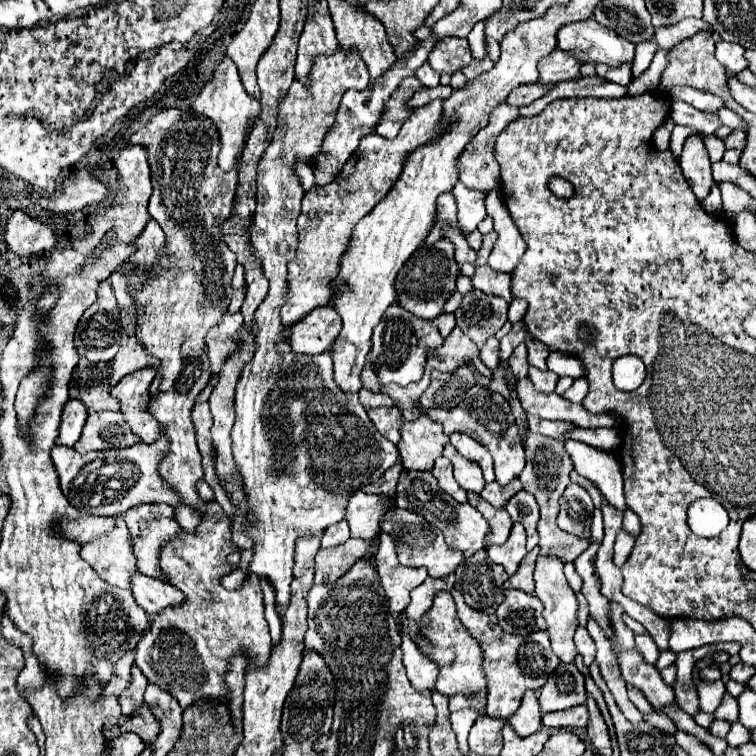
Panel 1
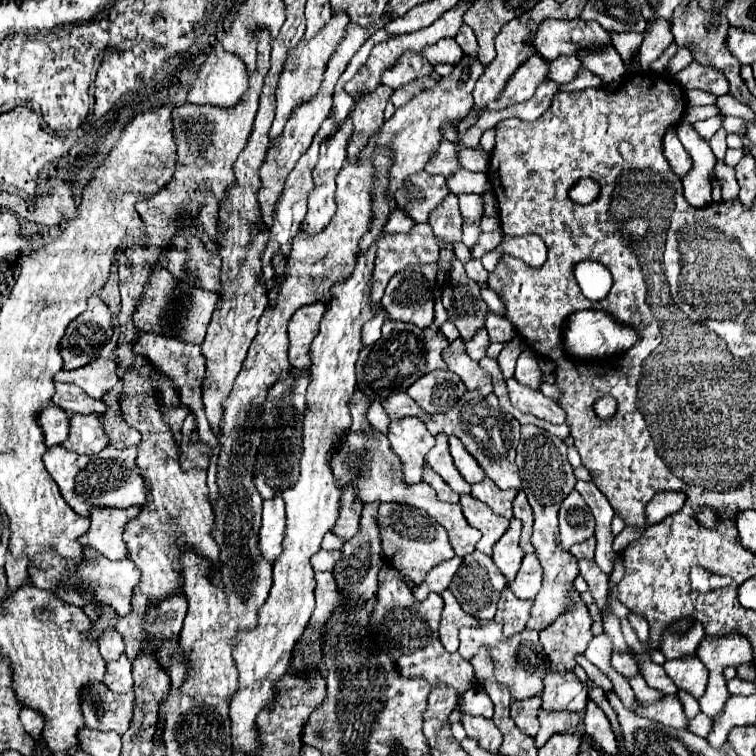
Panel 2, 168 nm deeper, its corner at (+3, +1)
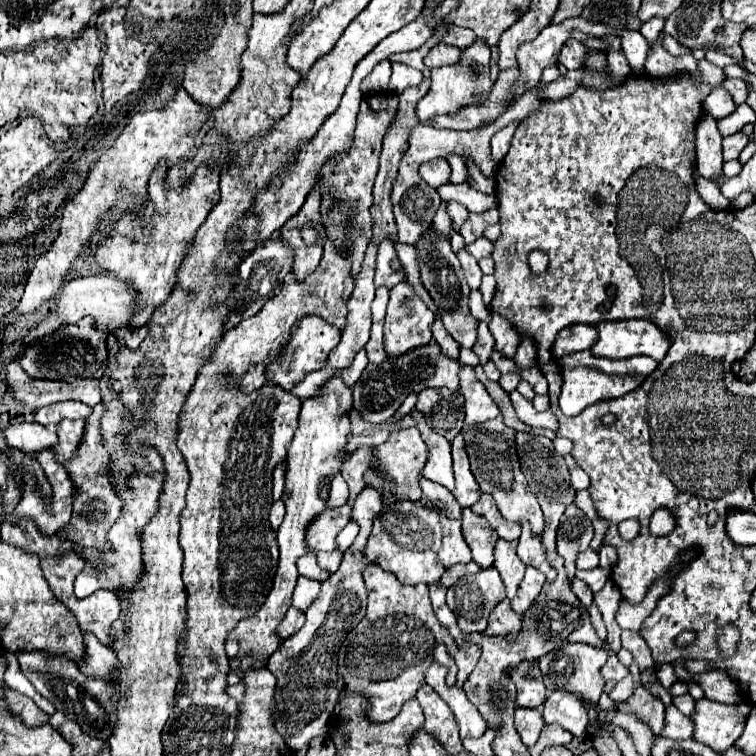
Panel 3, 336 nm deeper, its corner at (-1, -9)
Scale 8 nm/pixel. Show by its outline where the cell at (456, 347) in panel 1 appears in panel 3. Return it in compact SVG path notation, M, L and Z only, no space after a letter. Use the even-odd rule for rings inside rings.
M473 366L459 368L459 390L465 396L465 422L467 422L467 426L497 418L501 414L499 406L489 396L485 386L475 378Z

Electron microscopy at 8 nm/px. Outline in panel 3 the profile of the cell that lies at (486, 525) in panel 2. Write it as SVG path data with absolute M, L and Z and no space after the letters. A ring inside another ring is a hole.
M471 508L463 510L461 520L463 520L463 538L473 552L473 560L483 568L493 566L493 548L495 542L499 540L497 532L489 526L489 522L483 516L475 514Z

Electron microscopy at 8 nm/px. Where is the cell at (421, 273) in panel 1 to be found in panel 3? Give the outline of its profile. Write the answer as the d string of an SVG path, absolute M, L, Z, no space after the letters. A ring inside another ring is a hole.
M399 282L395 288L391 288L391 298L387 306L385 316L385 352L387 356L397 356L401 352L407 352L417 346L425 346L431 342L431 326L435 322L435 314L427 308L427 304L413 292L409 282Z

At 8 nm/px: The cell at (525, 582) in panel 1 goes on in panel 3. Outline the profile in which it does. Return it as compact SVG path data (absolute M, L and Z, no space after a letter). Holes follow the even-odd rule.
M527 566L527 572L525 572L525 578L523 578L519 590L517 590L517 596L511 600L511 606L517 614L527 612L531 602L539 596L543 582L545 582L545 574L541 570L535 570L533 566Z

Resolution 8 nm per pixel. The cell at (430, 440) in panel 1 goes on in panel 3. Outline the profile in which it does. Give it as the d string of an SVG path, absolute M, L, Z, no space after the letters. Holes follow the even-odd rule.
M405 428L397 430L389 436L387 442L377 446L377 458L371 464L369 472L365 474L367 486L373 486L375 490L391 490L399 500L419 500L421 498L421 470L429 460L429 448L421 438L421 432L417 428Z

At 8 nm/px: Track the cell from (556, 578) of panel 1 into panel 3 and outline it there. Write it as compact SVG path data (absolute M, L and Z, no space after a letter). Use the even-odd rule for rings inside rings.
M567 642L557 650L547 652L541 660L541 672L545 678L545 686L547 690L569 690L569 692L579 692L583 696L585 702L589 704L597 704L601 692L603 692L603 678L599 674L601 666L607 662L609 652L605 648L597 648L591 644L583 644L583 642Z

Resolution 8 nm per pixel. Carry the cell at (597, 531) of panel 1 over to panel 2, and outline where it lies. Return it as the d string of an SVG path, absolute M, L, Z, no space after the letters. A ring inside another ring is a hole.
M589 538L585 542L579 542L571 548L571 554L581 560L581 558L587 558L587 560L593 560L593 554L595 554L595 538Z

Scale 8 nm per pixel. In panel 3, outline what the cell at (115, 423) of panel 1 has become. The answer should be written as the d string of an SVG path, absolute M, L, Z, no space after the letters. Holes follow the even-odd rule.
M65 420L59 422L57 428L57 436L59 436L59 444L53 448L57 462L67 462L71 458L75 458L79 444L83 440L83 430L85 430L85 420Z

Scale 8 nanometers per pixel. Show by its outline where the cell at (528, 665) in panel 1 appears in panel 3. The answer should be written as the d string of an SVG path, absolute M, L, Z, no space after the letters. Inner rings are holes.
M523 660L509 670L511 680L517 686L517 706L519 708L537 708L545 702L547 690L543 674L539 670L539 660Z

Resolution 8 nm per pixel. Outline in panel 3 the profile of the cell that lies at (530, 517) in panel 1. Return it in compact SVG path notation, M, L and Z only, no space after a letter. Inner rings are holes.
M527 520L521 522L521 536L519 536L517 554L523 560L523 564L539 568L547 576L547 580L553 580L557 576L557 572L549 566L549 562L545 558L545 550L541 546L541 538L537 534L533 534L533 530L531 530Z

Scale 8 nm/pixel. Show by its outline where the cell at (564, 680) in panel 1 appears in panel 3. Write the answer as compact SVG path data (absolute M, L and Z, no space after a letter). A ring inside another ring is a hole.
M555 690L541 706L547 724L559 724L573 736L581 738L587 730L587 708L579 694L567 690Z

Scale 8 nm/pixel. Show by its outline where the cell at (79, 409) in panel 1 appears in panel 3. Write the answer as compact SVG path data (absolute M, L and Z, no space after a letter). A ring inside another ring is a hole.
M23 422L17 426L9 426L3 436L11 448L19 448L27 454L37 454L41 450L53 448L57 444L55 426L41 426L37 422Z

